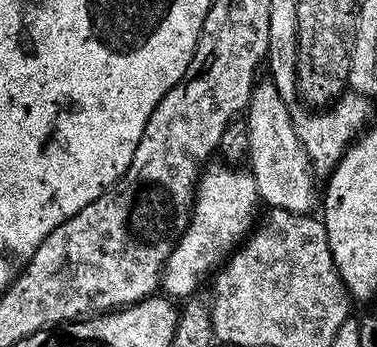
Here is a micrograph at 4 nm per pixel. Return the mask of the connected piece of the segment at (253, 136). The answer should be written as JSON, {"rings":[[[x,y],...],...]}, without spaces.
{"rings":[[[268,78],[258,79],[253,85],[253,93],[249,99],[249,106],[243,116],[247,124],[247,142],[249,150],[247,153],[247,168],[255,178],[258,197],[262,201],[266,200],[269,208],[282,208],[288,212],[300,212],[309,214],[314,211],[313,203],[318,203],[319,192],[313,189],[315,173],[309,167],[309,159],[303,150],[299,138],[295,134],[293,125],[293,112],[290,105],[279,94],[279,90],[274,86],[273,81]]]}

